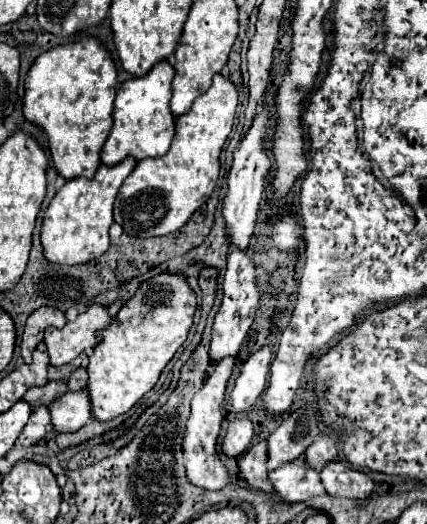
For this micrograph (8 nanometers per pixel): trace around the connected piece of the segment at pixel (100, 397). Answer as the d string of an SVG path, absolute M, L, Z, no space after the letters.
M159 274L145 280L135 298L119 310L109 328L99 332L103 340L95 346L87 364L87 392L95 420L107 422L129 412L143 398L143 394L157 384L165 364L187 340L195 304L195 294L183 276Z

